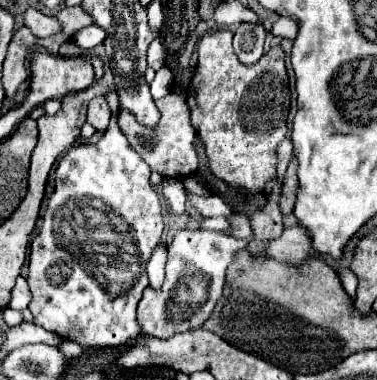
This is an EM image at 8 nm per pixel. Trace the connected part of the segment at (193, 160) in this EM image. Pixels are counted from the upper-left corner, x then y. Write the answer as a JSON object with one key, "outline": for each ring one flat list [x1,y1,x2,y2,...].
{"outline":[[169,92,165,98,155,100,155,106,161,112,157,128,147,128,143,124,137,124,135,116,128,110,118,108,117,124,127,137,130,146,143,156,143,160,149,164,151,170,157,170,163,178,177,178,177,176,189,176,197,170,199,158,193,146,195,140,195,130,189,120,189,106,185,96]]}

